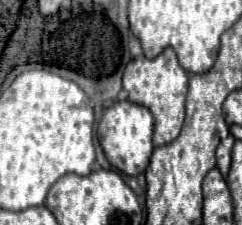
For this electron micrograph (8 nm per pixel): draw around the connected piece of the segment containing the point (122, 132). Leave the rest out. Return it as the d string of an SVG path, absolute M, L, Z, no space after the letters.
M129 100L125 102L115 102L111 108L107 108L103 112L103 118L97 126L97 136L99 136L99 144L105 152L105 158L109 160L109 164L117 170L121 170L127 176L137 176L141 172L145 172L149 158L153 154L153 116L145 106L139 104L131 104Z

